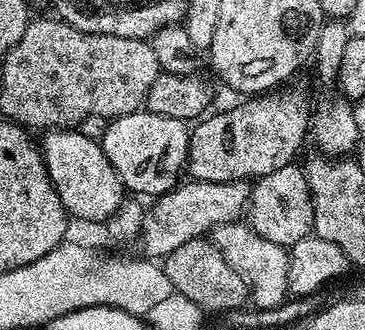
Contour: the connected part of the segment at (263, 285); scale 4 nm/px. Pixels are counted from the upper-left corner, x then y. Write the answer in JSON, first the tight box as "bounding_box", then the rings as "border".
{"bounding_box":[213,222,289,309],"border":[[[247,222],[217,226],[213,230],[213,242],[221,250],[225,262],[229,262],[229,266],[233,266],[233,270],[237,270],[237,274],[241,274],[247,283],[250,303],[256,309],[281,307],[284,304],[289,296],[289,252],[284,245],[261,238],[261,234],[257,234],[257,230]]]}

